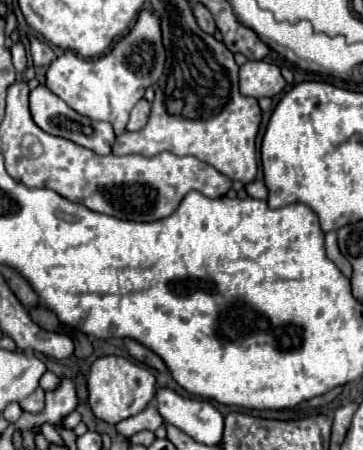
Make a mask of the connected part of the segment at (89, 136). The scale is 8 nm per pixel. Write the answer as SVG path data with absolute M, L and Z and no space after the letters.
M38 85L36 89L32 89L28 101L30 101L30 115L42 131L70 139L70 141L74 141L74 143L98 153L98 155L110 155L112 143L114 143L114 131L112 131L110 123L86 119L84 115L78 115L78 111L74 111L72 107L62 103L62 99L58 99L58 95L54 95L46 85Z

